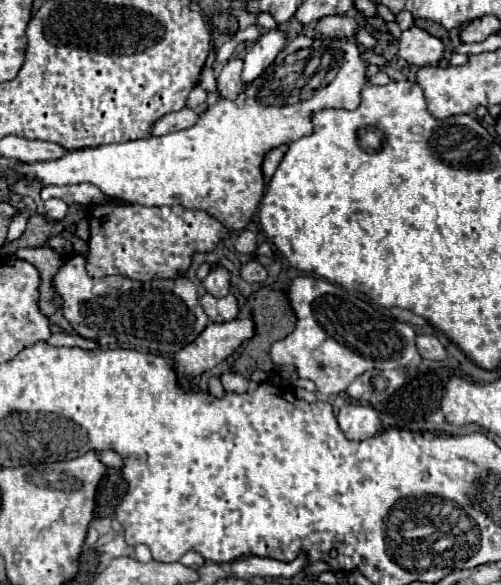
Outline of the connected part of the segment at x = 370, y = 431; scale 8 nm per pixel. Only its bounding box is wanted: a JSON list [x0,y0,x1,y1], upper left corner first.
[337,402,379,440]

